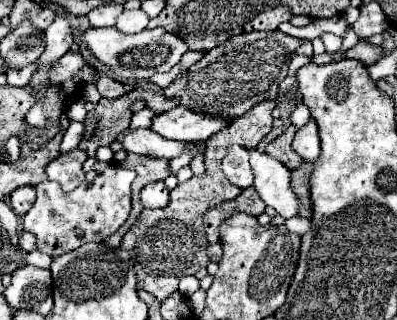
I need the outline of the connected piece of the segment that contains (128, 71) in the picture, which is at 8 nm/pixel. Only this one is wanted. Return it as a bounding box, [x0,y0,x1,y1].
[79,27,187,83]

